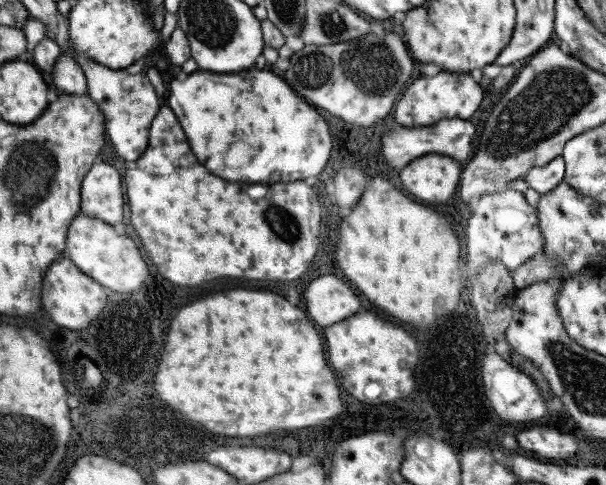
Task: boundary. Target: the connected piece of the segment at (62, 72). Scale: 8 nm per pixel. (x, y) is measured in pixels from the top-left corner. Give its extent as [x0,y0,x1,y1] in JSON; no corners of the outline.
[50,51,86,95]

